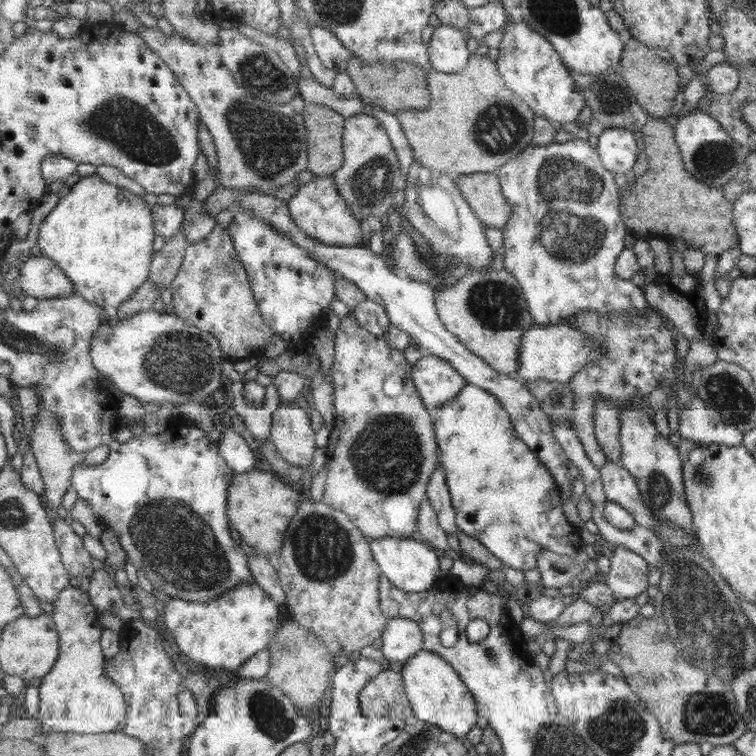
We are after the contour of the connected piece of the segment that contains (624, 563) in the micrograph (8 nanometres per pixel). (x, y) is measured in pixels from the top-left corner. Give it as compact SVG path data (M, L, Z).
M615 546L610 556L610 571L604 581L611 588L617 602L633 598L647 588L647 564L636 551Z

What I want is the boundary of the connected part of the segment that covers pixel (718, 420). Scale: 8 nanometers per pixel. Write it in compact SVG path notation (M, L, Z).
M693 397L678 410L678 426L676 430L681 438L692 440L701 445L709 443L725 446L742 444L742 432L722 421L721 415L704 402Z

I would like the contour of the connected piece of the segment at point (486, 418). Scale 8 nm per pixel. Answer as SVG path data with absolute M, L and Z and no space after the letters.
M467 384L465 388L451 401L446 402L435 411L434 425L436 426L437 441L440 446L440 462L446 468L448 487L452 494L452 501L456 507L456 523L461 531L482 542L499 560L502 560L507 567L520 569L523 572L533 570L538 566L538 556L545 550L552 550L562 555L570 557L579 552L579 547L583 546L580 528L569 522L568 515L564 513L563 498L560 495L560 487L557 486L556 479L552 471L545 466L537 456L536 451L531 450L529 445L517 434L516 427L512 423L512 418L505 407L501 404L496 395L479 386Z

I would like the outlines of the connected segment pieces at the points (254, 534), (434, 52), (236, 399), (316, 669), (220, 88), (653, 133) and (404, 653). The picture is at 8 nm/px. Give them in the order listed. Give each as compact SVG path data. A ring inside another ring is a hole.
M255 468L233 477L228 490L228 515L235 529L248 546L261 555L281 550L293 517L299 512L299 490L288 485L280 476Z
M453 25L435 28L427 44L433 68L447 74L461 72L473 55L467 50L467 39L465 31Z
M244 381L229 383L233 408L241 416L245 428L251 432L251 436L260 447L270 438L273 413L279 408L282 398L275 384L271 383L266 387L264 405L259 407L250 405L244 395L244 384Z
M290 618L278 629L272 641L269 647L271 666L267 678L285 694L289 694L297 706L307 708L319 704L319 700L328 691L327 688L331 687L333 662L328 647L313 631Z
M144 27L139 30L141 38L168 64L178 81L186 88L187 93L195 102L201 121L213 136L217 154L218 168L221 171L220 184L227 188L261 188L269 192L280 186L295 182L299 172L307 171L309 167L310 146L308 128L304 120L306 101L296 97L291 103L276 104L252 97L245 87L236 83L232 70L224 63L218 44L200 45L192 40L183 38L177 32L173 35L163 34L158 27Z
M647 118L640 132L643 135L641 140L643 140L643 150L649 169L645 174L636 176L635 180L627 183L621 191L621 217L623 217L624 226L629 228L629 233L637 236L637 238L645 239L649 236L667 239L677 236L683 240L687 248L696 249L700 257L705 254L717 256L724 250L737 248L737 235L735 235L735 228L732 225L732 203L726 199L721 188L705 186L685 172L672 124L665 121L648 120Z
M409 618L388 620L388 628L382 634L380 656L389 662L407 664L424 650L424 634L417 622Z

